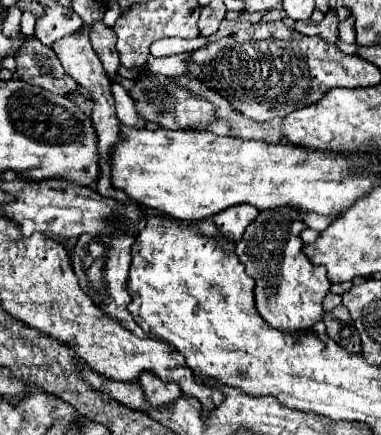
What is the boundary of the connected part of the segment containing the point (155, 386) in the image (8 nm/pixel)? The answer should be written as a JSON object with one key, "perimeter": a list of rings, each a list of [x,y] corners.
{"perimeter":[[[143,374],[139,384],[141,384],[149,404],[157,406],[157,408],[165,408],[165,406],[169,406],[173,400],[177,400],[181,396],[181,388],[177,384],[163,382],[153,374]]]}

